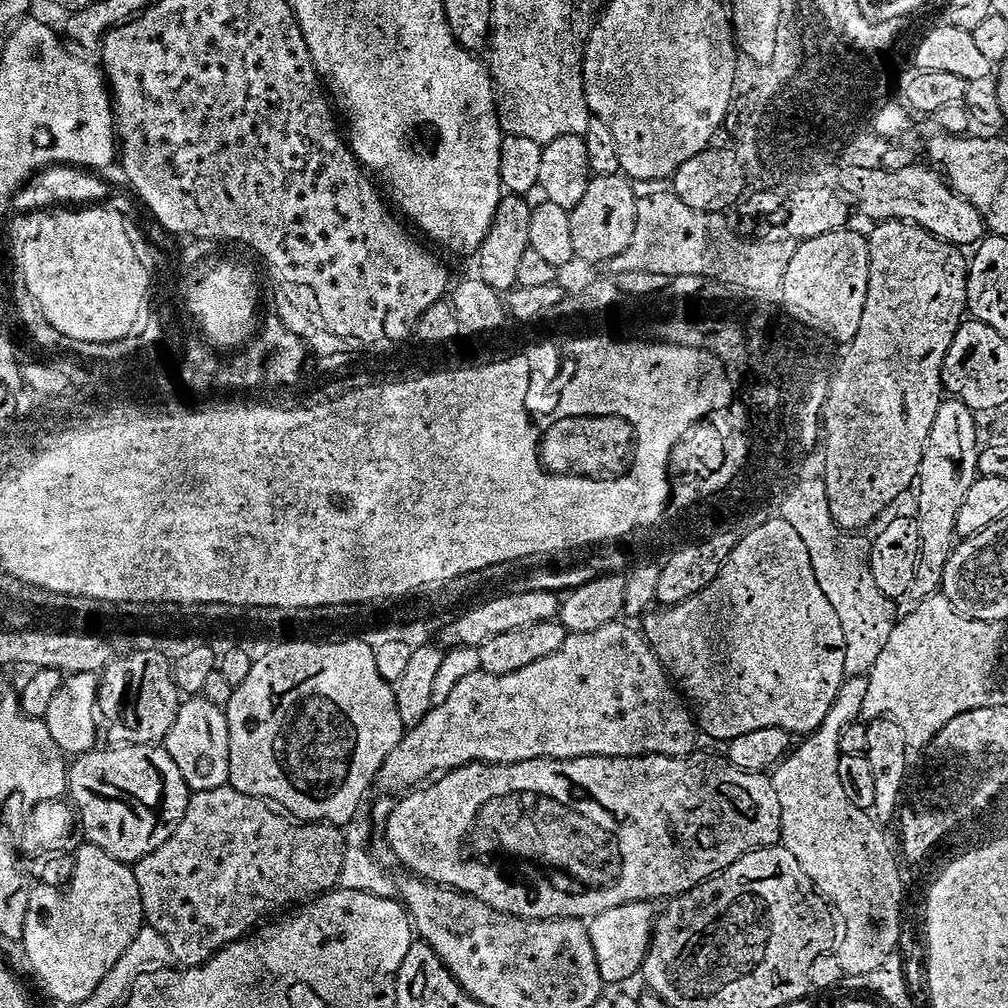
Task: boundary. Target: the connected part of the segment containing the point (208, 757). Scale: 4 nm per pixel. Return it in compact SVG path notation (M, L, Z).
M200 694L185 699L176 711L162 746L192 792L214 790L228 784L228 717L221 705L211 704Z

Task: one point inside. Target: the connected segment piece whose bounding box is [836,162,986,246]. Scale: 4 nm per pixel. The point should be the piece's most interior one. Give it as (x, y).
(918, 193)

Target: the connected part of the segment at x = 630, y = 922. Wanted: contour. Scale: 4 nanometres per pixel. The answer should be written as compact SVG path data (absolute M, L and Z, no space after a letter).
M635 900L622 906L610 906L610 910L602 910L587 921L590 946L594 946L594 962L598 962L598 974L605 985L620 984L643 969L644 955L652 939L652 908L647 900Z

